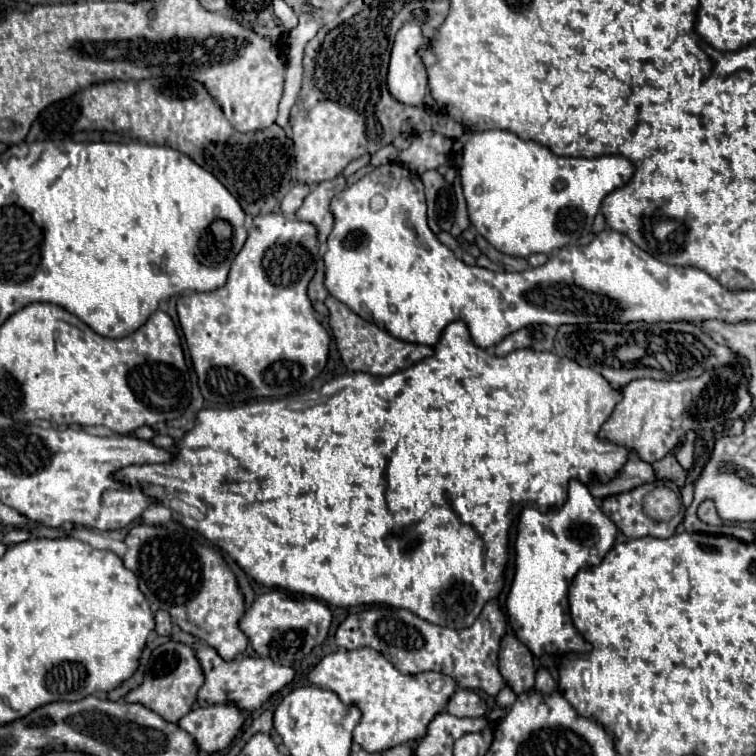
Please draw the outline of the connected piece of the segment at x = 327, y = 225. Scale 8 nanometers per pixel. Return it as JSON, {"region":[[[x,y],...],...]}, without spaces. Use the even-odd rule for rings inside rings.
{"region":[[[337,177],[333,181],[323,181],[319,183],[303,201],[303,205],[295,211],[299,221],[313,223],[317,227],[317,239],[319,243],[325,243],[331,227],[333,227],[333,215],[329,211],[329,203],[337,193],[337,185],[345,185],[343,177]]]}

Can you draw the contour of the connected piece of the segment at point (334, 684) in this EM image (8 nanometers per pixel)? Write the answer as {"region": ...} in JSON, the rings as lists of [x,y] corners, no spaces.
{"region":[[[369,647],[325,655],[309,671],[307,679],[321,689],[337,693],[345,705],[355,705],[361,711],[361,721],[353,729],[353,741],[371,753],[417,741],[417,737],[425,733],[425,725],[445,709],[449,697],[455,693],[455,681],[451,677],[435,671],[405,675],[379,651]]]}

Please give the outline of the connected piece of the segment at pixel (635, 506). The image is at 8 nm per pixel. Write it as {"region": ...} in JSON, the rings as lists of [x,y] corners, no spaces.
{"region":[[[655,483],[639,485],[631,491],[605,497],[601,503],[603,513],[613,519],[617,529],[629,539],[637,537],[671,537],[683,519],[683,515],[673,517],[671,521],[653,521],[643,513],[643,497],[655,487]]]}

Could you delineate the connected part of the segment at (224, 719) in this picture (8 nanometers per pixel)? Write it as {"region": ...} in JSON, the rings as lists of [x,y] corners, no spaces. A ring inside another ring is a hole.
{"region":[[[235,705],[195,707],[179,721],[179,727],[193,737],[197,749],[207,753],[225,749],[241,725],[243,715]]]}

